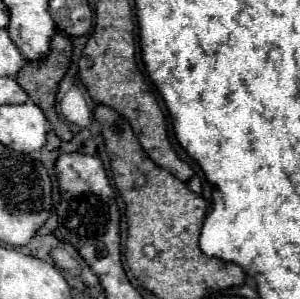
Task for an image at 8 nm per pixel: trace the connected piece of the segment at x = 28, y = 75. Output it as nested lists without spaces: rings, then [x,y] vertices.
[[[56,33],[52,37],[52,43],[50,43],[50,53],[40,59],[40,61],[28,61],[22,71],[18,73],[16,81],[20,83],[20,87],[32,97],[32,101],[44,111],[44,115],[48,115],[48,121],[50,121],[50,127],[54,129],[54,133],[62,139],[62,141],[70,141],[72,139],[72,131],[66,123],[60,123],[58,115],[56,115],[56,109],[54,109],[54,103],[56,103],[56,91],[58,91],[58,83],[62,81],[64,73],[68,71],[70,67],[70,59],[72,59],[72,41],[62,35],[62,33]]]

